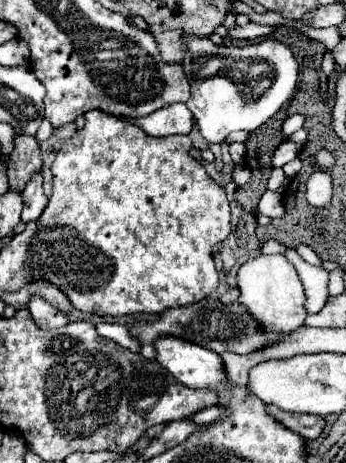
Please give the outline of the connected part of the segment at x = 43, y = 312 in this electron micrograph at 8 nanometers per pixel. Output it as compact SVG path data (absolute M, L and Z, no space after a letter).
M32 297L32 301L28 303L28 311L32 313L32 319L36 319L36 325L40 329L58 329L68 325L68 319L64 317L64 313L48 305L42 297Z

